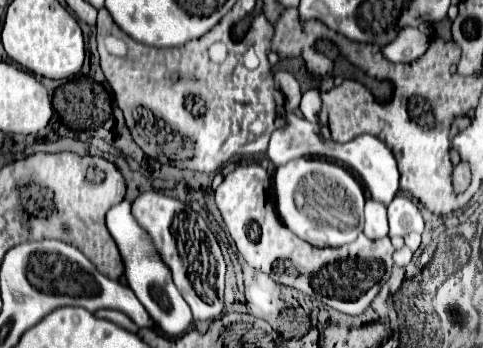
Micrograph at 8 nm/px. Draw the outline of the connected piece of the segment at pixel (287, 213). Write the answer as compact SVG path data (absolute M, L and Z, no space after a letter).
M298 158L278 166L274 172L274 192L276 210L282 222L296 236L314 246L342 246L342 236L346 236L346 232L362 228L362 216L358 216L358 212L364 208L364 188L344 166L336 162L320 158Z

